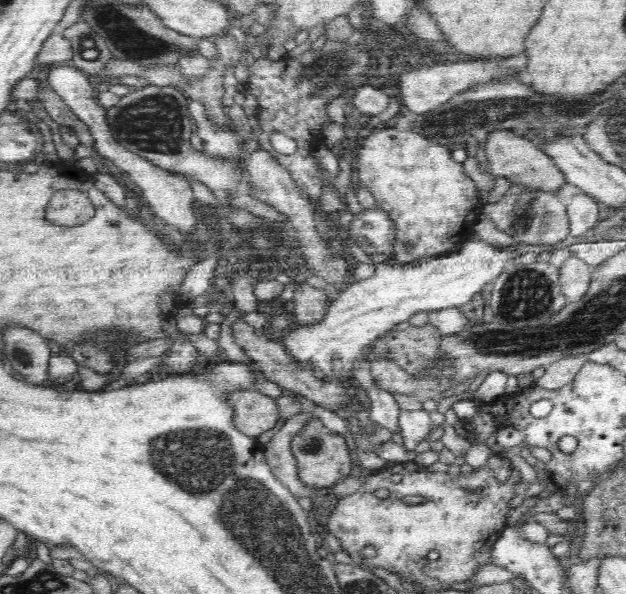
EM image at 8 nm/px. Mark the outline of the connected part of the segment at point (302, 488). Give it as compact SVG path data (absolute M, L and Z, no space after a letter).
M300 412L286 419L280 430L268 441L264 448L266 462L274 476L296 497L312 498L316 488L306 486L298 476L291 444L294 436L308 424L312 413Z

